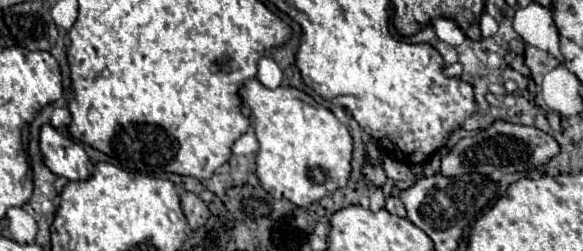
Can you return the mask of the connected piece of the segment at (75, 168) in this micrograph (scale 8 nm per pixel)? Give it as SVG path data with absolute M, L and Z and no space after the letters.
M43 124L39 130L39 148L43 154L45 166L55 174L67 180L85 180L91 174L91 164L73 138L55 130L51 124Z

